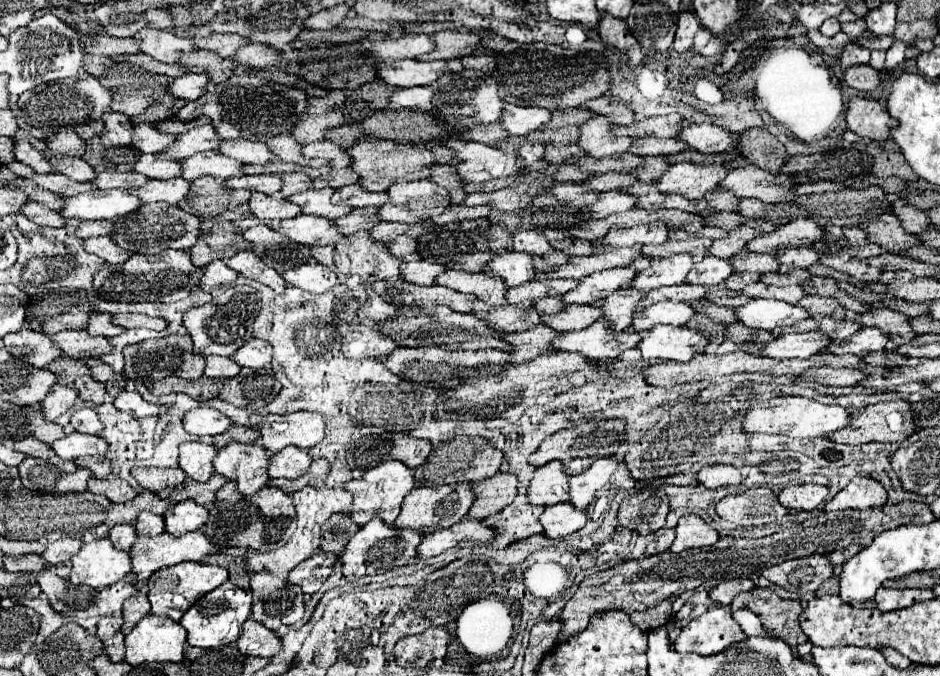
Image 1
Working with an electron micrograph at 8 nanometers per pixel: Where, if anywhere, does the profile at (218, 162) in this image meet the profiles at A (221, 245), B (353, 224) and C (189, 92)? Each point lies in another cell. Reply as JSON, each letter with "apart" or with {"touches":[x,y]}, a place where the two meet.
{"A":"apart","B":"apart","C":"apart"}

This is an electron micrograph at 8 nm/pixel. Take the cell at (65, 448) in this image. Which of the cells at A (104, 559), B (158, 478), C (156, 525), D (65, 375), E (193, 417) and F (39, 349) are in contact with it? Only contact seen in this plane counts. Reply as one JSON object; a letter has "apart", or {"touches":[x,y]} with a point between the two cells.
{"A":"apart","B":"apart","C":"apart","D":"apart","E":"apart","F":"apart"}

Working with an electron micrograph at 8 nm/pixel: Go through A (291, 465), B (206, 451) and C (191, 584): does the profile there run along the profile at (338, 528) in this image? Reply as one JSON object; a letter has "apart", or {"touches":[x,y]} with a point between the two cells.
{"A":"apart","B":"apart","C":"apart"}

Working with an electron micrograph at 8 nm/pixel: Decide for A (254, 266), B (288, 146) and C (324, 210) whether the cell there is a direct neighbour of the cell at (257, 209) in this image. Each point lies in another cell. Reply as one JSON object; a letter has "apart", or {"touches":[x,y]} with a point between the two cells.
{"A":"apart","B":"apart","C":{"touches":[294,203]}}

